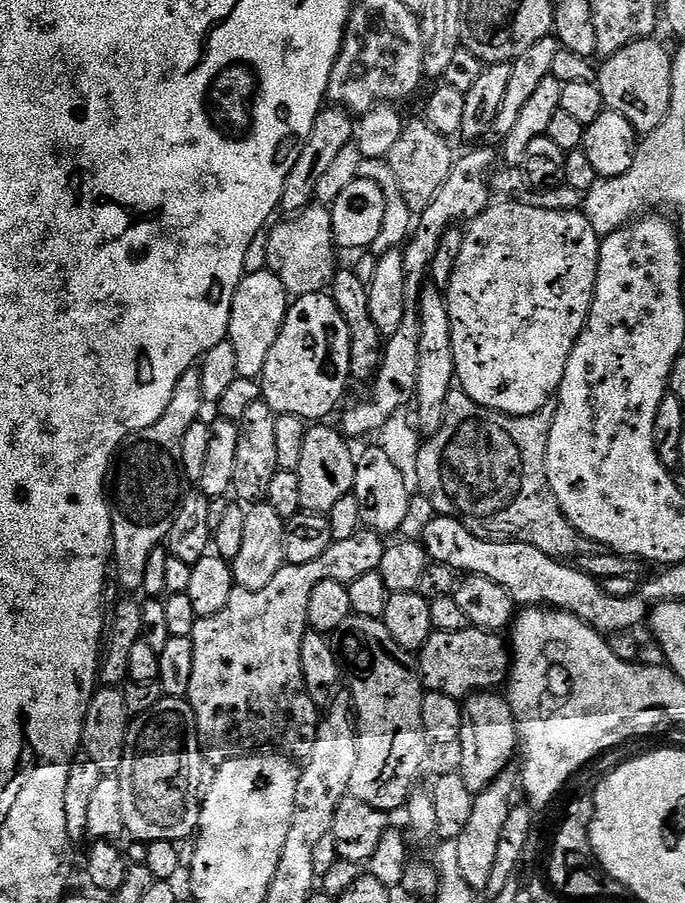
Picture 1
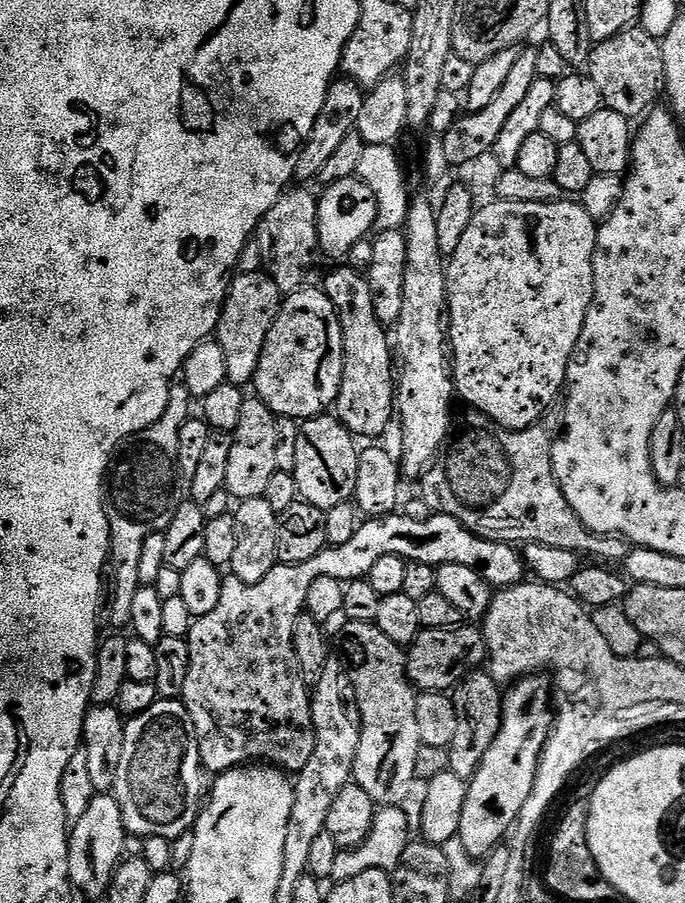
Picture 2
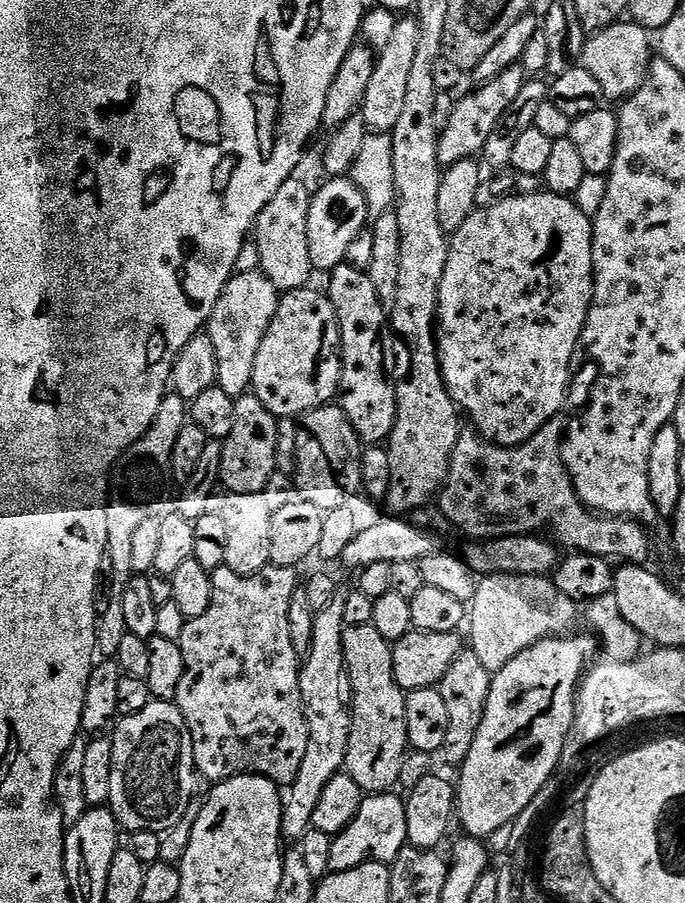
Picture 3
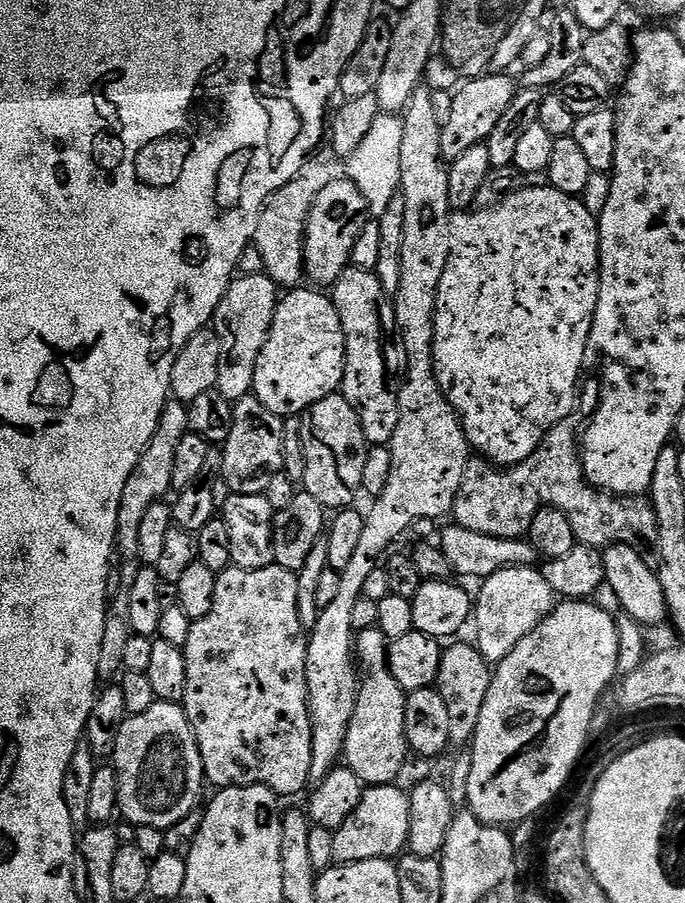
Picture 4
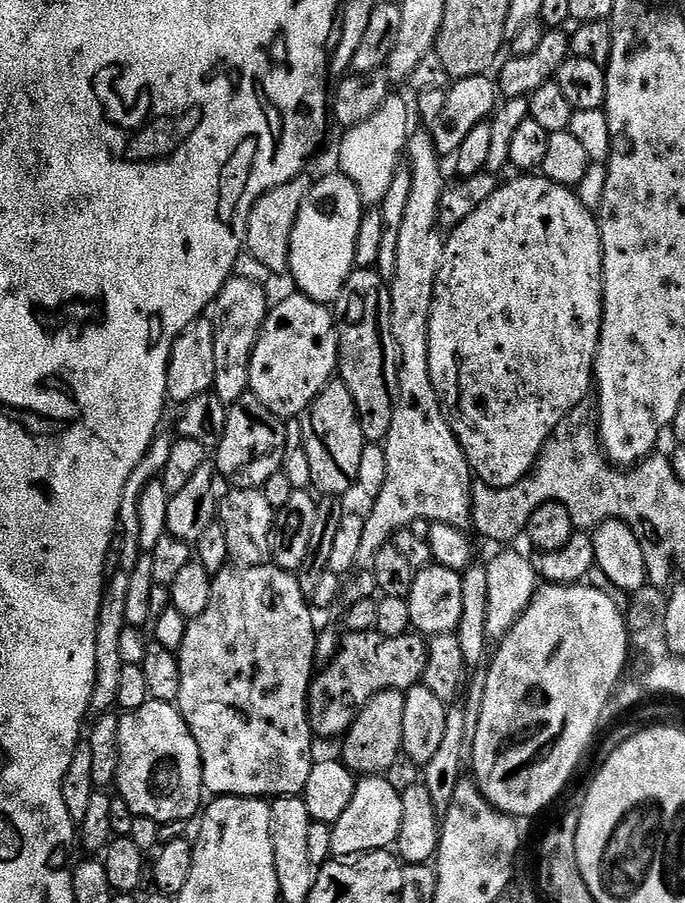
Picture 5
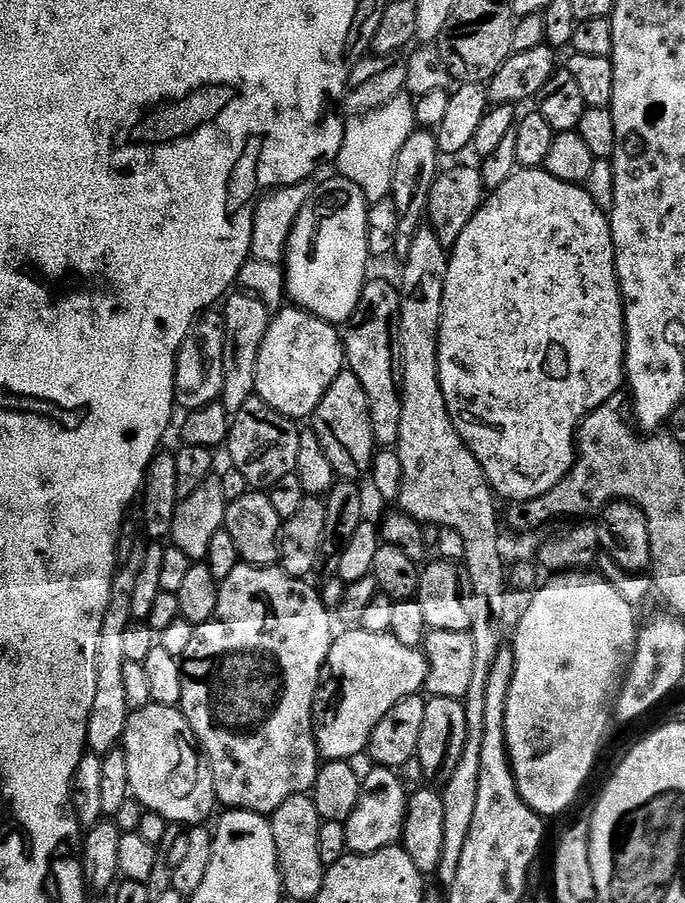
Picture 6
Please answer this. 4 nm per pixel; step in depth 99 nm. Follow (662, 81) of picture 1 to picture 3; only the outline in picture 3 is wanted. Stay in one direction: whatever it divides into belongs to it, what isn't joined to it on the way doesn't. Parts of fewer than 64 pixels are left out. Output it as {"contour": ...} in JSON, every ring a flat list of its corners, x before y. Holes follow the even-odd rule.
{"contour":[[617,22,591,33,585,39,579,63,598,78,609,101,623,102,633,96,648,77,654,59,654,36,649,29,635,22]]}

